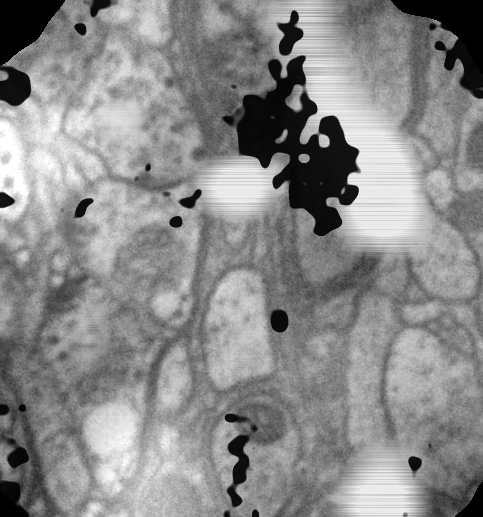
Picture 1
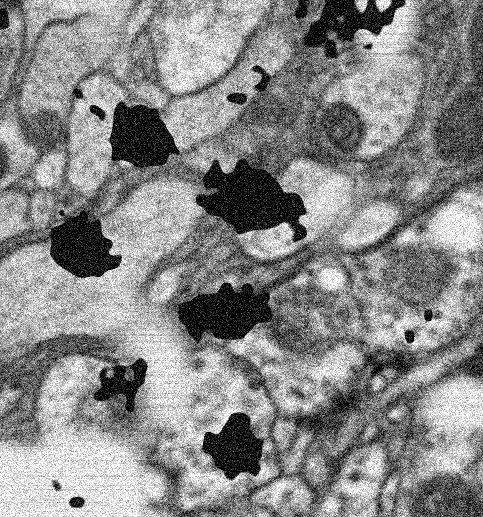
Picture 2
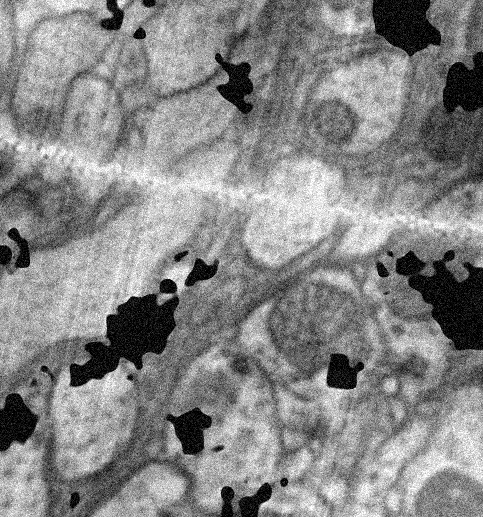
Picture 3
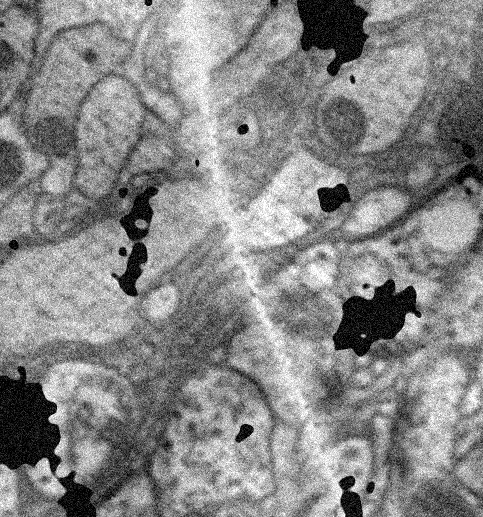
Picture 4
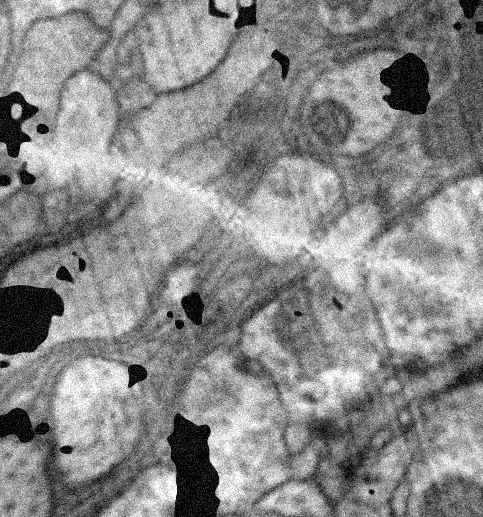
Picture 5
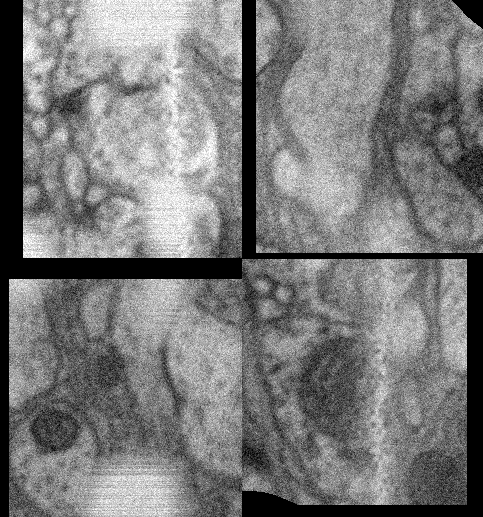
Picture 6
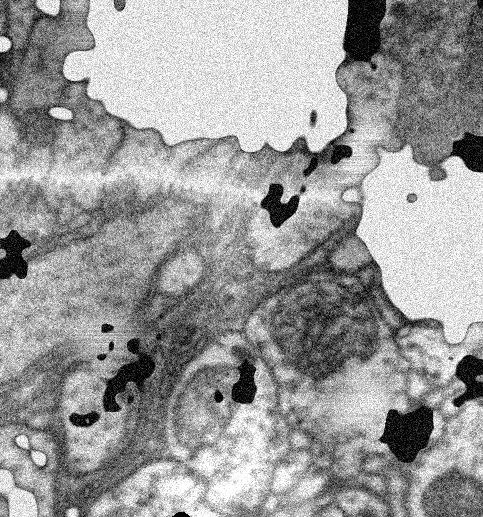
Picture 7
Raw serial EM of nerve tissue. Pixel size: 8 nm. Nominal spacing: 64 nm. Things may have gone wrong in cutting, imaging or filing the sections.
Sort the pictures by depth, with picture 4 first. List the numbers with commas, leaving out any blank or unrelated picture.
4, 1, 2, 5, 3, 6, 7

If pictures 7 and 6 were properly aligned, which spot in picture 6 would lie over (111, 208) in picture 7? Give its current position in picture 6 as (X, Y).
(381, 158)

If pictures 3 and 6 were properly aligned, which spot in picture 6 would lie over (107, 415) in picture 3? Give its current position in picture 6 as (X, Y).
(227, 39)

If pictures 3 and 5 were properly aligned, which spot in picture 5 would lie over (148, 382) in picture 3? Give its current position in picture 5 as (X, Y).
(153, 383)

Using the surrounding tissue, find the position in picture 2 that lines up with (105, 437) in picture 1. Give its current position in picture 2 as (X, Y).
(464, 227)

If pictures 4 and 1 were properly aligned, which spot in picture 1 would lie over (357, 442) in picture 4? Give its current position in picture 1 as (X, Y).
(18, 212)

